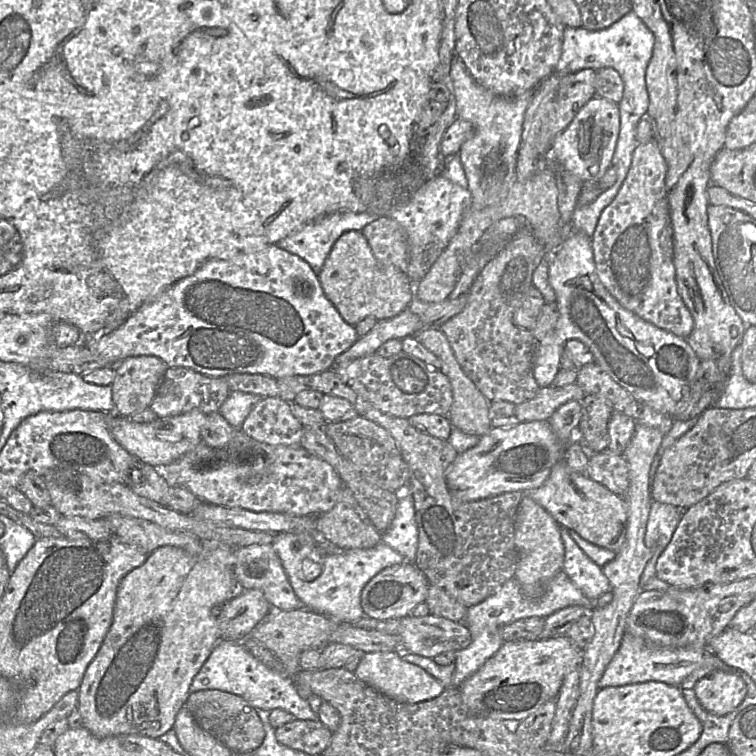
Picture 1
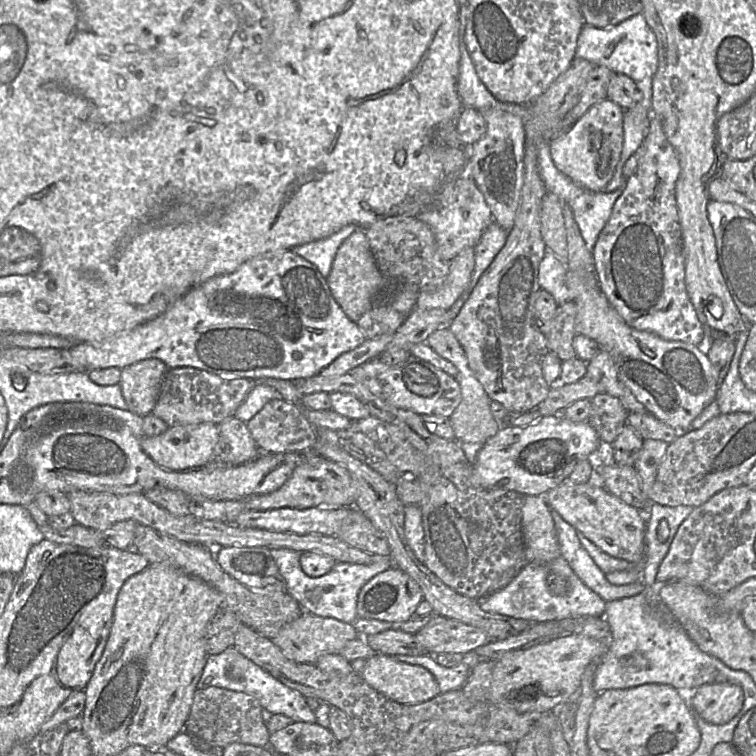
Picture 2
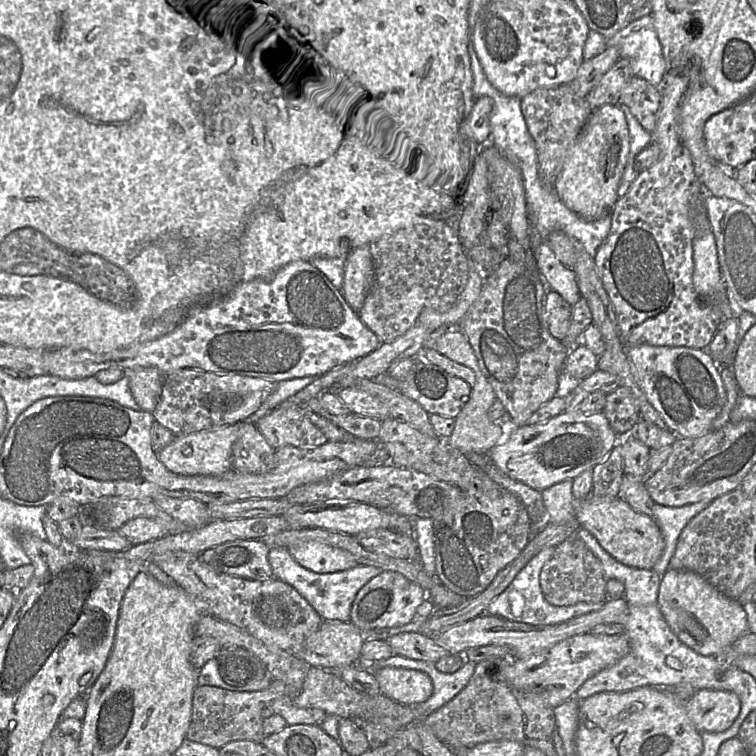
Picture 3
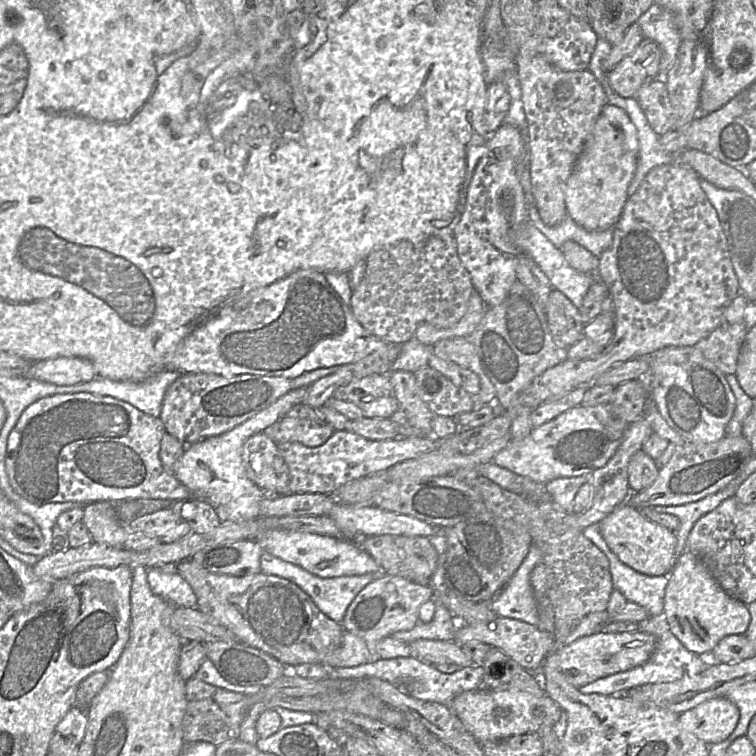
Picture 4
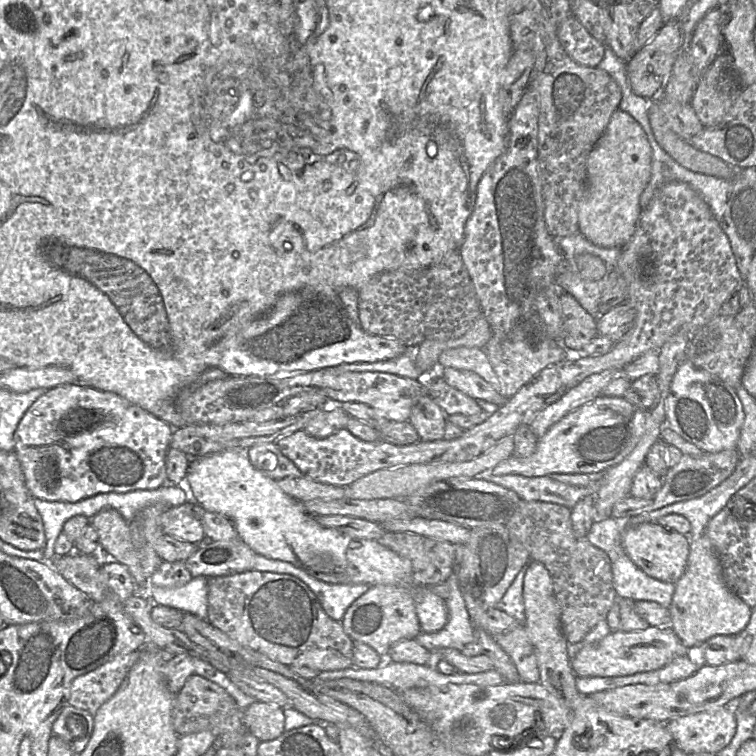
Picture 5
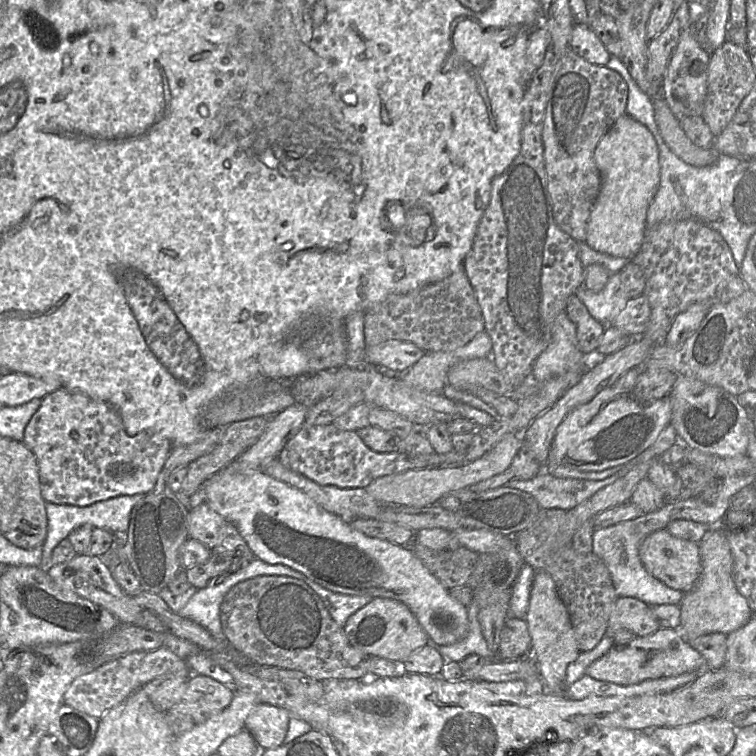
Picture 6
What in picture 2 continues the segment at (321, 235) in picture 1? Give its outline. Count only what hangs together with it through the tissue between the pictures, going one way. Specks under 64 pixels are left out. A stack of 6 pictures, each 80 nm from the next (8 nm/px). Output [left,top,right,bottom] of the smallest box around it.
[290,225,358,278]

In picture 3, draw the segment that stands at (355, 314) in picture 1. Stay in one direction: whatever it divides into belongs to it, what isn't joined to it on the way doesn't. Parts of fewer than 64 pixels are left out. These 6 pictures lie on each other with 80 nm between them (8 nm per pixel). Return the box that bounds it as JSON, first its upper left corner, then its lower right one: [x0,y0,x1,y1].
[342,246,374,314]

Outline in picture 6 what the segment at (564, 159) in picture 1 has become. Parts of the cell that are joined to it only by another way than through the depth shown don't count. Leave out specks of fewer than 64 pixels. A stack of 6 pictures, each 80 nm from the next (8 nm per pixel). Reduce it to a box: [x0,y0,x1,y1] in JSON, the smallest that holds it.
[585,114,660,260]

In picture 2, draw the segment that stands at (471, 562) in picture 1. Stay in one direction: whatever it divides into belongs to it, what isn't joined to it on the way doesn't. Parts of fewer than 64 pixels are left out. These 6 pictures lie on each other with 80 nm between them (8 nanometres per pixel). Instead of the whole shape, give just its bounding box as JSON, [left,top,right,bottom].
[291,373,524,600]

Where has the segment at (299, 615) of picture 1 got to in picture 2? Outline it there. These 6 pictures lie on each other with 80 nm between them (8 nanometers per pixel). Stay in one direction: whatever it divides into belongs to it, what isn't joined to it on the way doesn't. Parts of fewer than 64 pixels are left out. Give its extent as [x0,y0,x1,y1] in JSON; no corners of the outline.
[270,611,359,664]

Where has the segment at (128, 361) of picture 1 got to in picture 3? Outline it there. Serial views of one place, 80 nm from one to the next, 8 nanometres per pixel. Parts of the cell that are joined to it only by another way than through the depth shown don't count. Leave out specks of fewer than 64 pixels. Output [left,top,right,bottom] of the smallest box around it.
[128,367,164,412]

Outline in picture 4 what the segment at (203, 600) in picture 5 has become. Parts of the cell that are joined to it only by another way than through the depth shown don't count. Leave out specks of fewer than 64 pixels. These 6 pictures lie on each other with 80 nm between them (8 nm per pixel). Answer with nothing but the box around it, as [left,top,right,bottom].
[147,567,197,608]

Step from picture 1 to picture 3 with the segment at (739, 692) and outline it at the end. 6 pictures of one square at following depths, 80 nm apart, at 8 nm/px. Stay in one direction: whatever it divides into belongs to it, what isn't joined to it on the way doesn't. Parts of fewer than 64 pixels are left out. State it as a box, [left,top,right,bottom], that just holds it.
[685,689,741,732]

